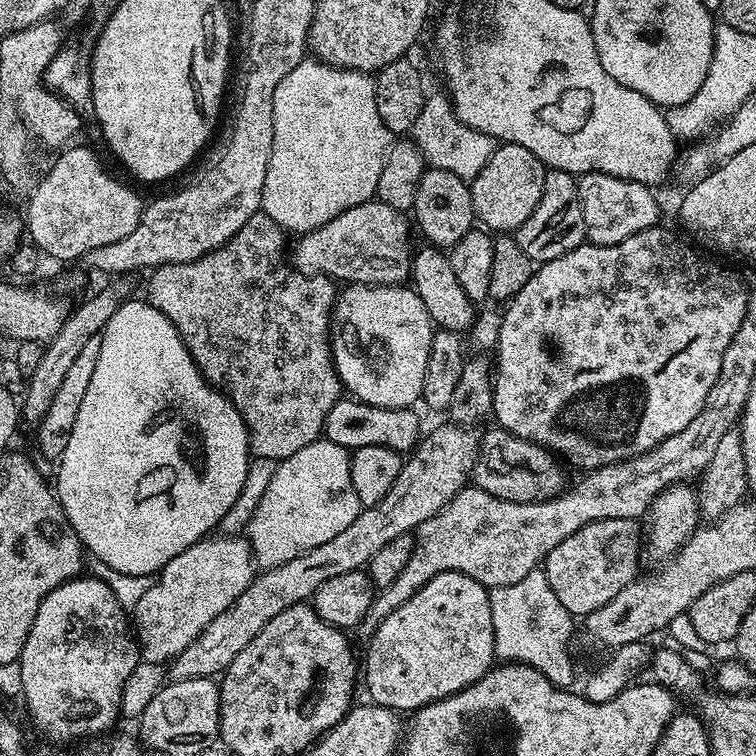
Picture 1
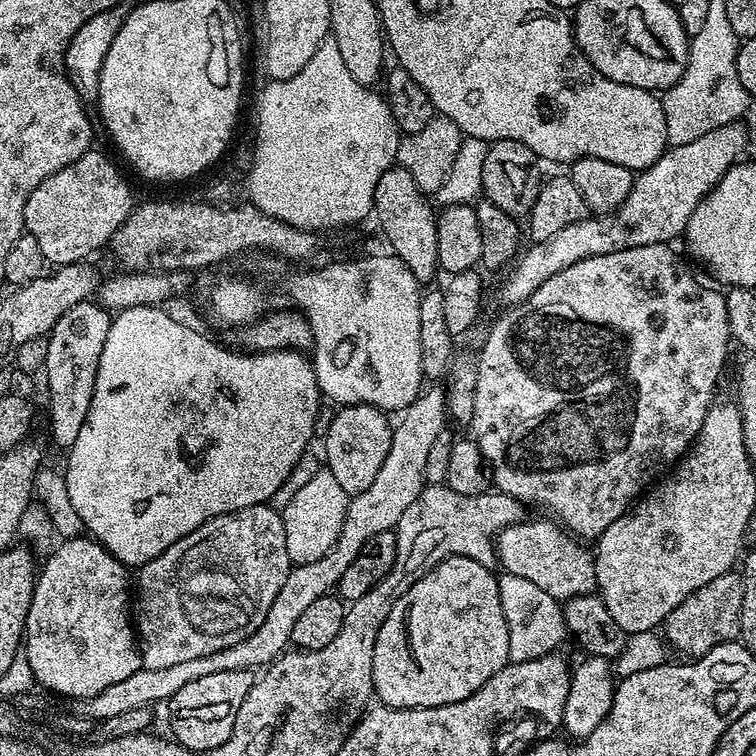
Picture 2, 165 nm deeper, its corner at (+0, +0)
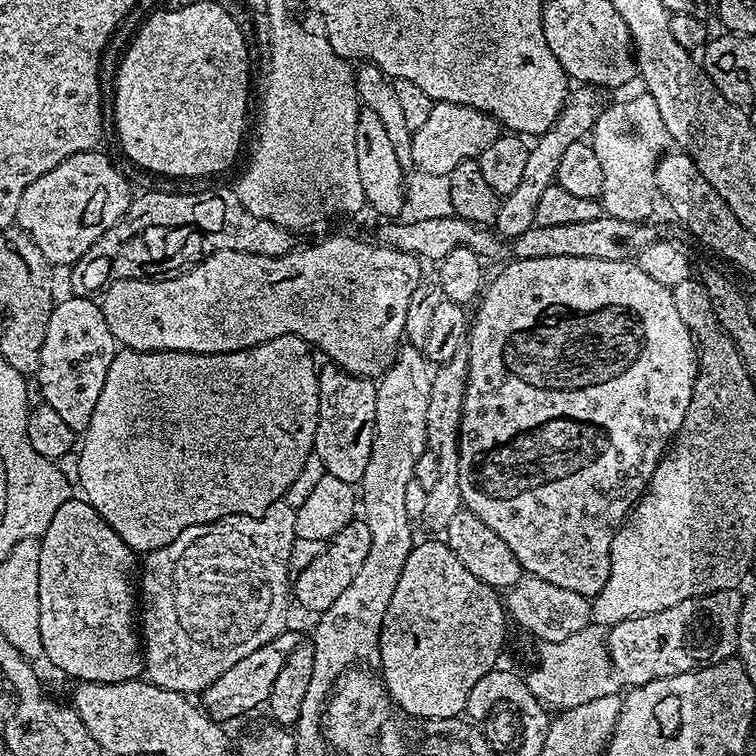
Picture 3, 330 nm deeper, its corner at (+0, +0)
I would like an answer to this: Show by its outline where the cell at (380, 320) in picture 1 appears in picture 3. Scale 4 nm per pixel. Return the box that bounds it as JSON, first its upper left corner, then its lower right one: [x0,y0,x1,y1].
[102,236,422,378]

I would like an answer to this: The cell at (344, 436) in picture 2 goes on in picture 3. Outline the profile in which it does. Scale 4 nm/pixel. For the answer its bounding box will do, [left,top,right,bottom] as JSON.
[314,362,376,486]

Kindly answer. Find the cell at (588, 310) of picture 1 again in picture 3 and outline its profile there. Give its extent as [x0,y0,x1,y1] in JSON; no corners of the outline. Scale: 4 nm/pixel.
[458,258,700,598]

